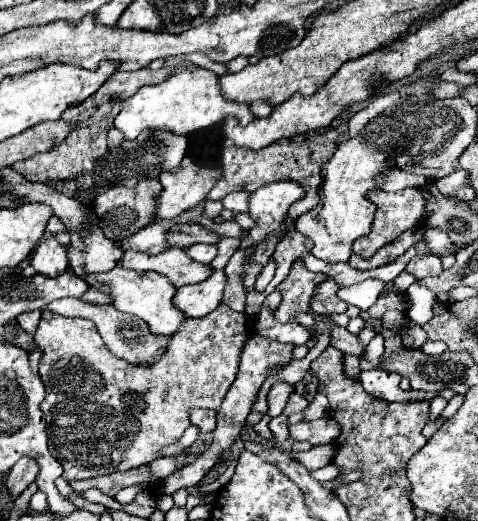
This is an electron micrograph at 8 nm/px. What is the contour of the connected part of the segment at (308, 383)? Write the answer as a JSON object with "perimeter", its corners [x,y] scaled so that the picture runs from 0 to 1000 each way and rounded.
{"perimeter":[[[644,712],[636,727],[617,739],[617,750],[634,758],[646,772],[655,768],[665,749],[665,729],[655,714]]]}

